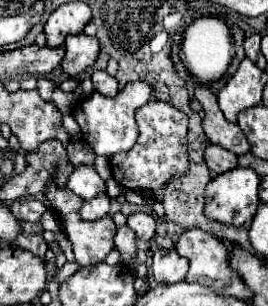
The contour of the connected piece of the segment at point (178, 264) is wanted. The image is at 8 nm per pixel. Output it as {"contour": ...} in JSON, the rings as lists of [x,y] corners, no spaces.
{"contour":[[[174,249],[172,251],[154,251],[154,263],[152,263],[152,275],[156,283],[172,285],[178,281],[184,281],[188,269],[188,261],[180,257]]]}

